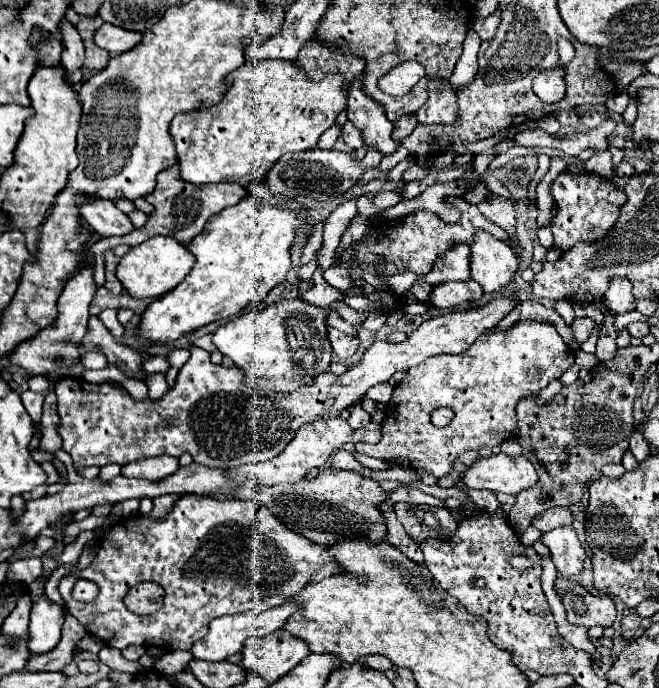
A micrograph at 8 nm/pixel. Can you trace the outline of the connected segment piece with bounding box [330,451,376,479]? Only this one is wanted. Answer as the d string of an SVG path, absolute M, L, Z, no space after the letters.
M338 451L338 455L332 459L330 467L336 467L336 469L350 469L350 471L362 473L362 475L368 477L368 479L374 479L374 475L376 475L376 471L362 467L362 465L352 457L352 453L348 453L348 451Z

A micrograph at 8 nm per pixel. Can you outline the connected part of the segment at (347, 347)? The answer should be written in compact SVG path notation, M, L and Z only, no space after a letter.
M328 329L328 339L332 343L332 351L344 361L350 355L354 355L354 337L338 331L338 329Z

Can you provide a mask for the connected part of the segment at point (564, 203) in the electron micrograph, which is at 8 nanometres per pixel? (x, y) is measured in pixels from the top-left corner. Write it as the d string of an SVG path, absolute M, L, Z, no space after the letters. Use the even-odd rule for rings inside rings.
M560 173L556 181L552 183L552 197L558 205L558 215L552 223L554 233L554 247L564 251L570 249L576 241L594 241L598 237L604 237L604 233L616 223L618 209L624 205L626 195L624 191L616 191L614 185L600 175L582 173L578 177L570 173Z

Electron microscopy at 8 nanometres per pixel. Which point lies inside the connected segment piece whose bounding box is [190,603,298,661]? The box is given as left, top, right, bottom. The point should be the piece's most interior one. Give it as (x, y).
(226, 636)

